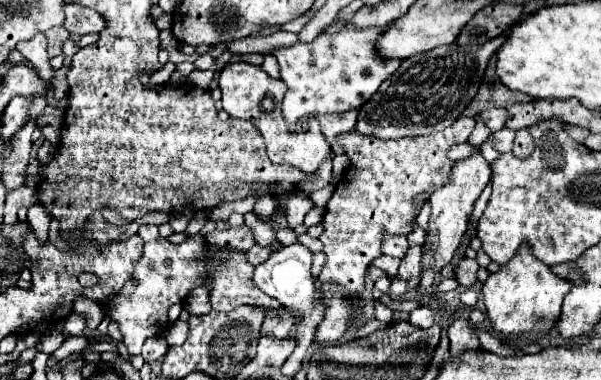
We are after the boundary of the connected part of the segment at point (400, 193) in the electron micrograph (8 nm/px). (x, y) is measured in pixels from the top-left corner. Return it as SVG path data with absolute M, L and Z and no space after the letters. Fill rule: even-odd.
M460 116L446 130L442 130L438 134L430 134L430 136L378 140L378 138L358 134L354 130L346 132L346 134L338 134L336 140L346 152L346 156L350 160L350 168L344 176L344 186L336 186L332 198L328 200L322 222L320 222L324 226L320 240L324 244L326 264L322 266L322 272L318 276L318 292L322 294L322 300L326 302L326 318L318 324L318 330L316 330L316 336L314 336L318 342L338 342L342 338L342 334L350 326L350 316L356 316L356 312L352 312L356 302L352 302L352 300L358 298L362 288L364 288L366 268L370 266L370 262L376 256L380 256L380 240L384 238L384 234L408 234L412 230L410 222L416 216L416 208L412 206L412 196L418 194L418 192L442 188L448 182L448 172L450 172L452 160L446 158L446 150L452 144L466 142L472 128L474 128L474 118ZM328 282L338 282L346 290L346 294L330 292L328 288L324 288L324 284L328 284Z

